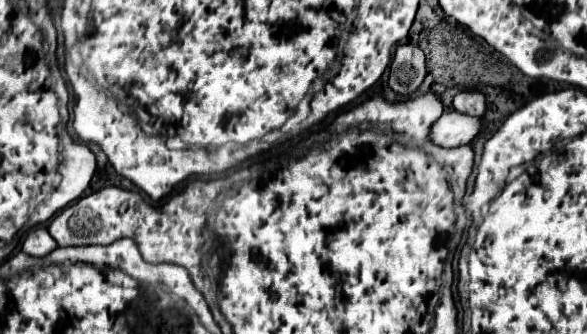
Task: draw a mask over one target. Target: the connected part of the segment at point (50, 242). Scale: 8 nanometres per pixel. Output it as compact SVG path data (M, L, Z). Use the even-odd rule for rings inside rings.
M40 225L40 227L34 227L26 235L22 251L28 253L28 255L32 255L32 257L44 257L52 249L56 249L56 247L58 247L58 243L54 241L54 237L48 233L48 229L44 225Z

